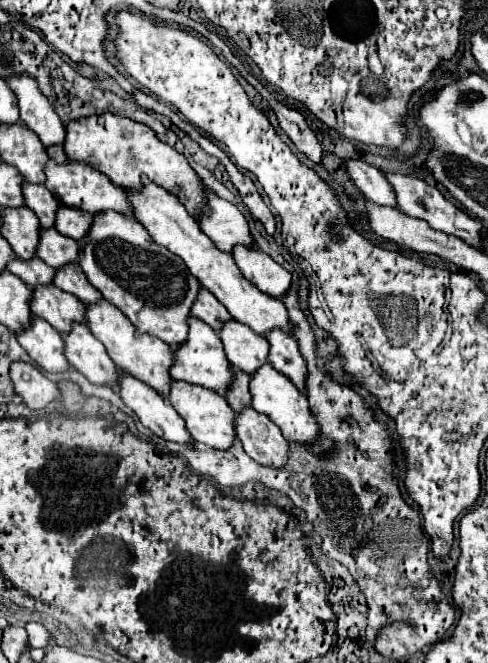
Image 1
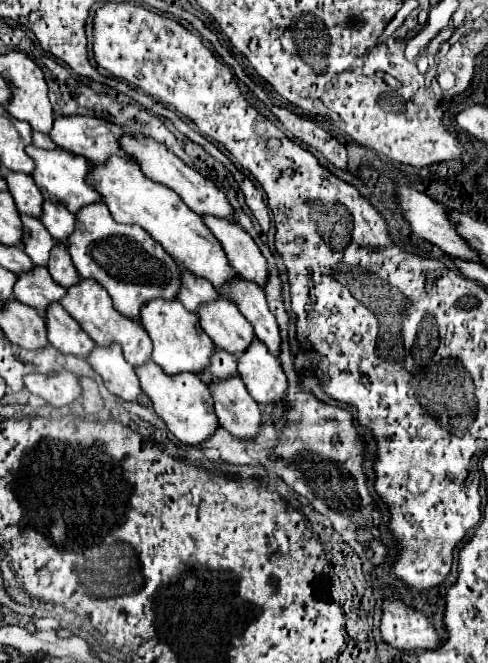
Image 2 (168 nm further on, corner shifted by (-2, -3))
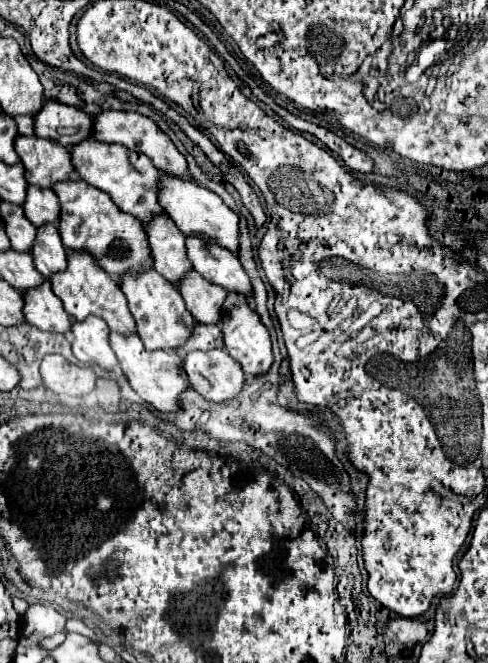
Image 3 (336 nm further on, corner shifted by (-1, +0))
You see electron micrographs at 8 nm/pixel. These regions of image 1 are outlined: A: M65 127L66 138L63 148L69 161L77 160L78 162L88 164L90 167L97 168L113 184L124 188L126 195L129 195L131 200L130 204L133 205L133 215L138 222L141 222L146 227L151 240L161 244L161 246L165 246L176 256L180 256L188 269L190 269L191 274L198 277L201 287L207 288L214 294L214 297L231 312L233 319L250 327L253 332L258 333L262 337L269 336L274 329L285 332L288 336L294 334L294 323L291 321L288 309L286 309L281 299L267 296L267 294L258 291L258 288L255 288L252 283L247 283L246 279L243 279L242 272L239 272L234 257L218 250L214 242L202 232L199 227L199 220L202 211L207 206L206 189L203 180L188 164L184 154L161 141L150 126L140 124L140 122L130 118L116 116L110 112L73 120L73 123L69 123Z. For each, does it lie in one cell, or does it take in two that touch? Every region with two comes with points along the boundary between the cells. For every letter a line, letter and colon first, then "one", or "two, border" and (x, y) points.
A: two, border (125, 189), (138, 190), (147, 180), (159, 184), (166, 188), (198, 221)

